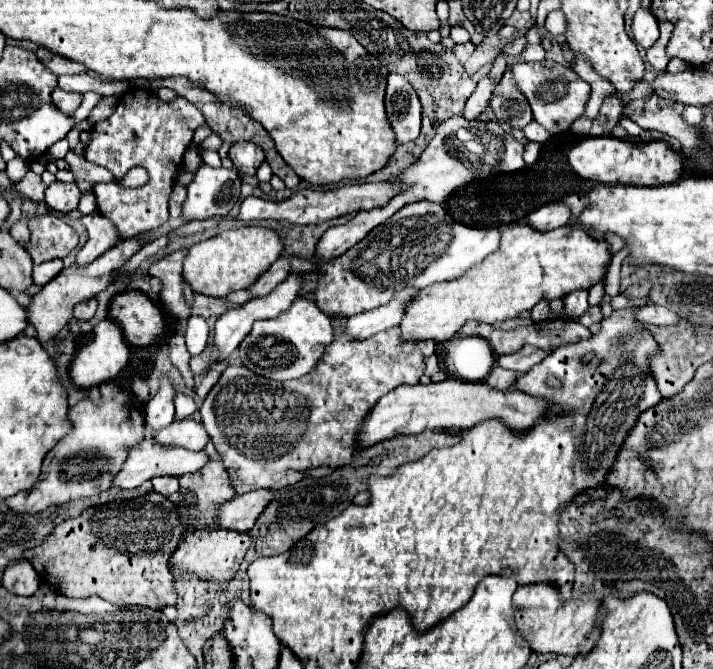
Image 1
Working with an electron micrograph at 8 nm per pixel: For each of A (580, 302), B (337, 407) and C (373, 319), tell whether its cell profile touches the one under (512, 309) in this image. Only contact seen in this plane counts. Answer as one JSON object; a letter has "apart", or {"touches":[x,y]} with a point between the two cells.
{"A":{"touches":[573,291]},"B":{"touches":[405,341]},"C":{"touches":[406,304]}}

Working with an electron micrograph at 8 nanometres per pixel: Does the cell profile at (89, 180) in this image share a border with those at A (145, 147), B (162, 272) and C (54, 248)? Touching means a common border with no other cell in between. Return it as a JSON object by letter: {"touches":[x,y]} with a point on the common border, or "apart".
{"A":{"touches":[99,166]},"B":"apart","C":"apart"}

